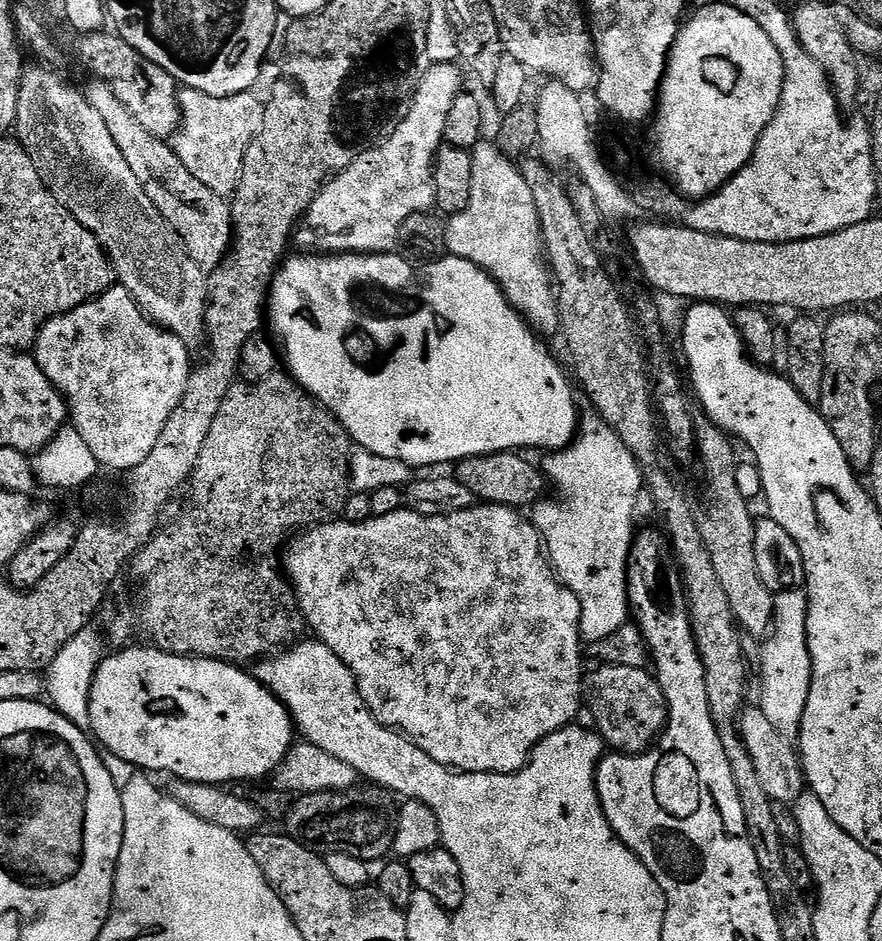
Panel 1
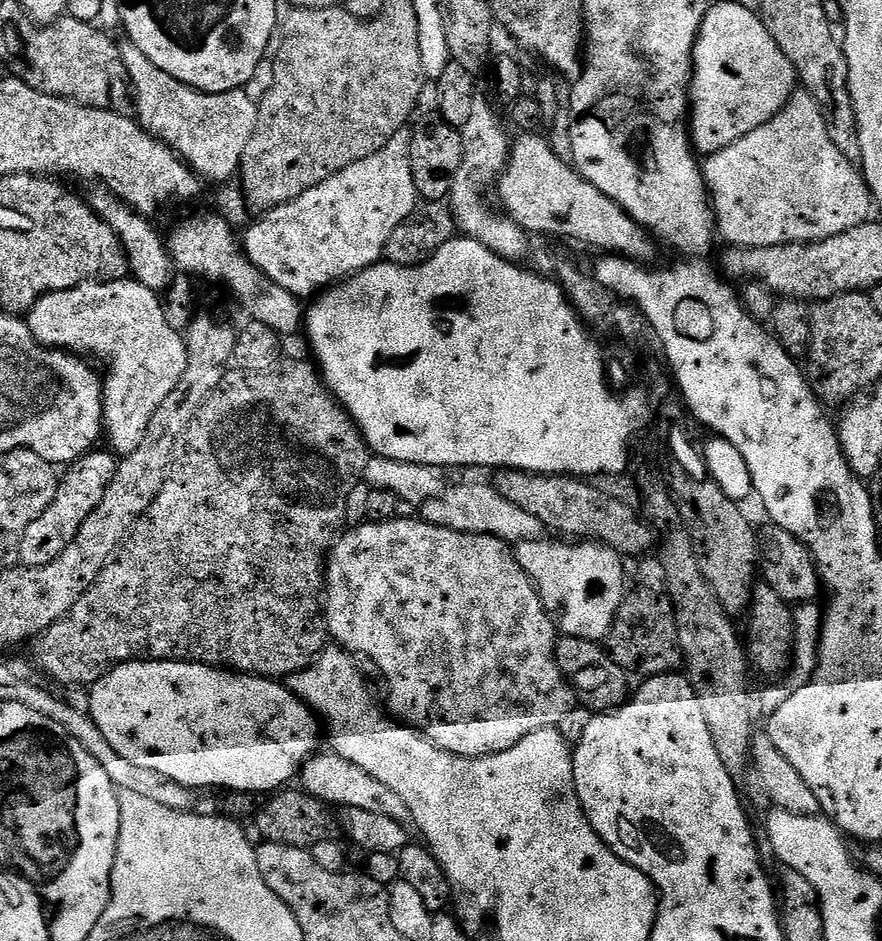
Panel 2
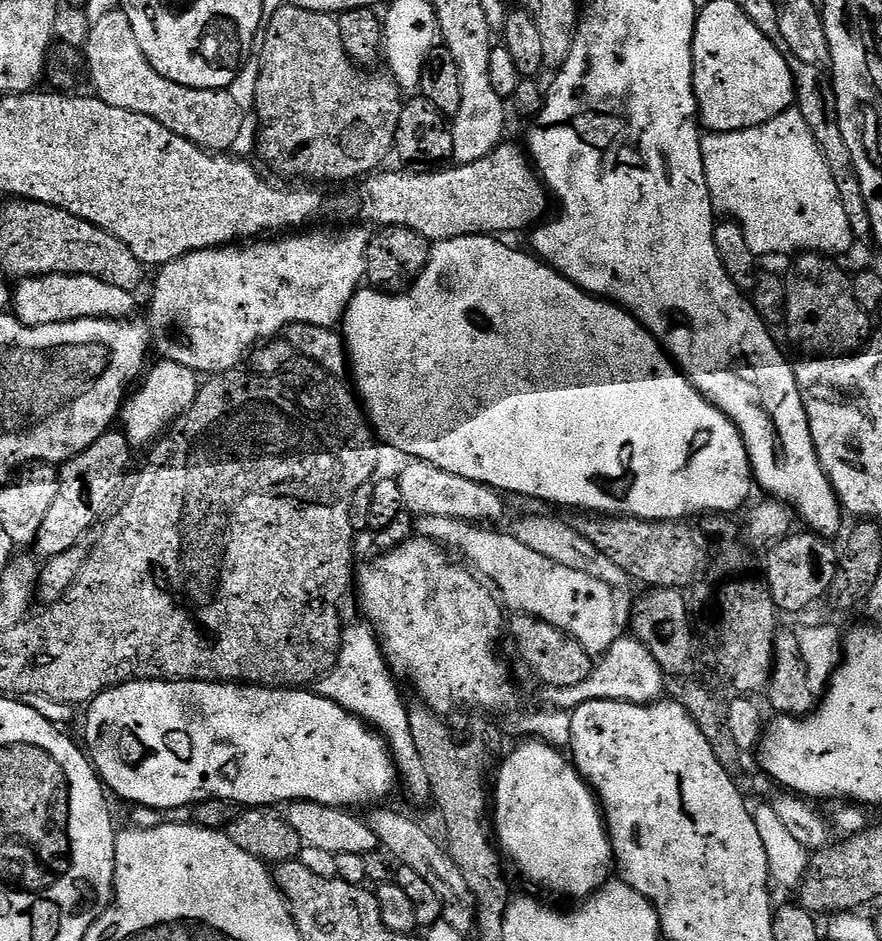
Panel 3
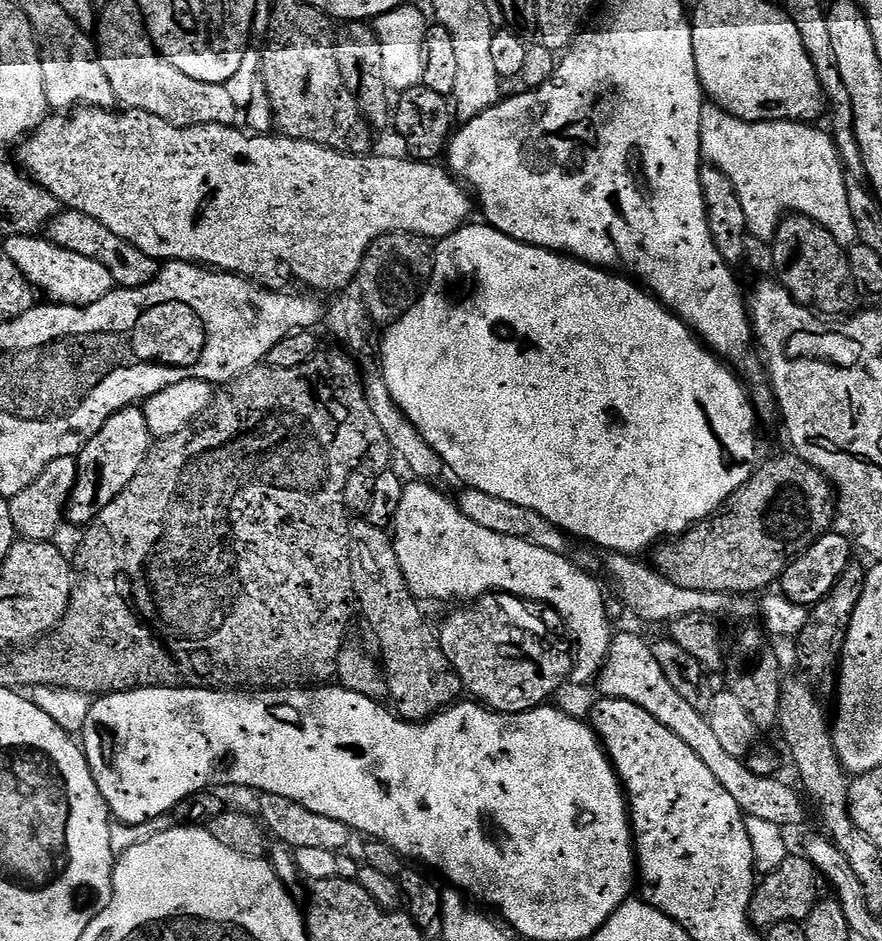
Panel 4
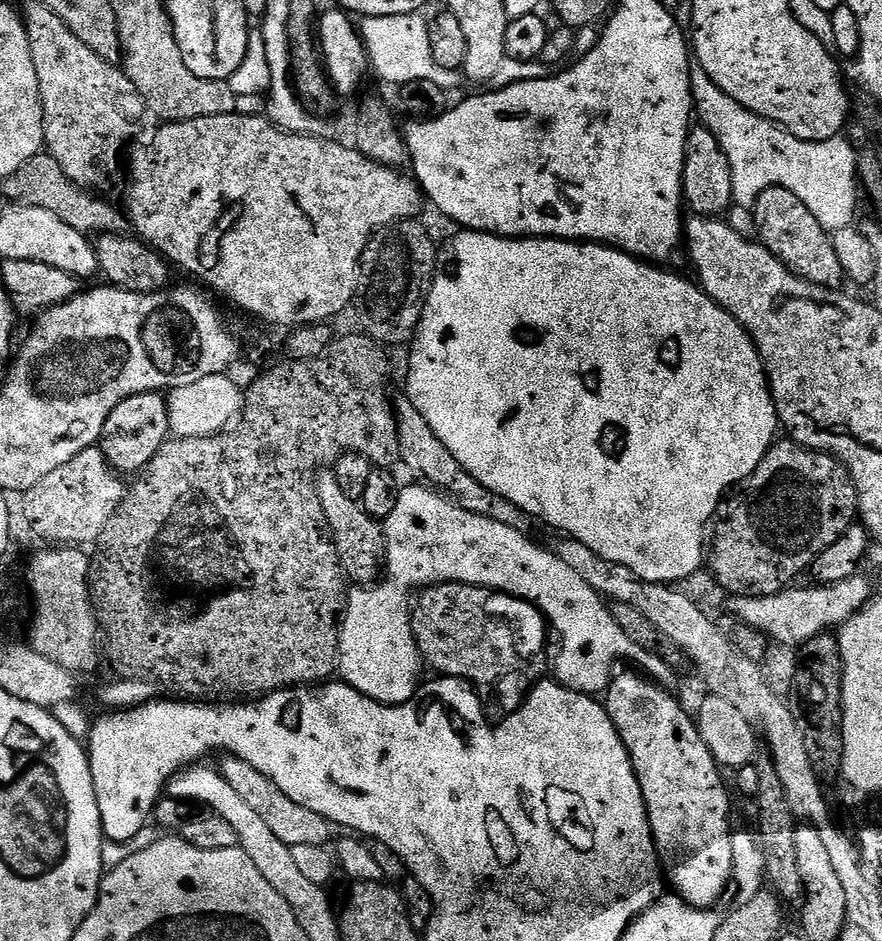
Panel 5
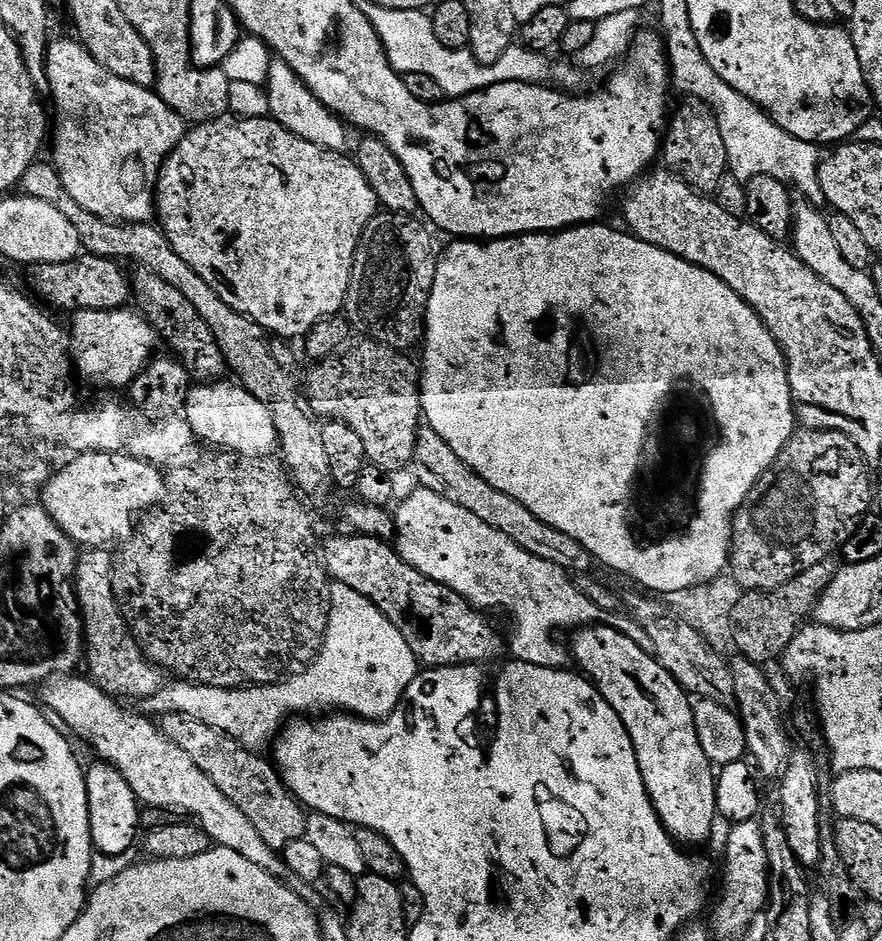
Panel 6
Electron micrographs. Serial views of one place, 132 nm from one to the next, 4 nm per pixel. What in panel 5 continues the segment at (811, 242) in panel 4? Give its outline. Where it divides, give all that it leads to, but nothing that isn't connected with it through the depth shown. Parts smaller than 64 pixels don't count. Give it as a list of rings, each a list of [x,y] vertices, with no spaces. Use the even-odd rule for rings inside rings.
[[[771,188],[761,194],[754,209],[758,221],[758,236],[765,248],[768,248],[787,268],[798,276],[818,284],[821,288],[839,289],[846,280],[842,262],[834,250],[834,242],[822,222],[810,214],[810,206],[790,194],[785,188]]]

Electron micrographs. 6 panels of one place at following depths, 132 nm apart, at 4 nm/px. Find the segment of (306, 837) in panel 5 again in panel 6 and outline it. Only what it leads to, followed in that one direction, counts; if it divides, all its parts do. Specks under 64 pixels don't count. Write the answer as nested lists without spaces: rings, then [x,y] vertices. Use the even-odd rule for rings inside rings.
[[[169,714],[159,721],[158,727],[166,738],[170,738],[182,750],[186,750],[186,754],[190,754],[190,758],[194,758],[194,766],[198,766],[198,770],[205,772],[220,787],[222,794],[226,794],[226,798],[230,798],[235,802],[251,820],[258,822],[259,827],[263,829],[265,840],[284,846],[292,839],[305,839],[308,816],[305,809],[298,803],[296,797],[285,788],[284,781],[280,779],[275,767],[269,766],[267,768],[256,757],[259,755],[253,754],[247,748],[243,748],[238,741],[230,739],[223,732],[214,730],[202,722],[191,720],[189,716]]]

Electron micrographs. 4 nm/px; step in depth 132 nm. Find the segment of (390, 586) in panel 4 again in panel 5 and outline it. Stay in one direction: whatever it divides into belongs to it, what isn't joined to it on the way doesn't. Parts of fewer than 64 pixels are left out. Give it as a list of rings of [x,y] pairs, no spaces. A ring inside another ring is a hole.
[[[324,470],[317,475],[316,493],[324,507],[327,527],[333,533],[348,532],[341,540],[335,541],[336,551],[340,553],[347,579],[356,586],[372,586],[377,583],[385,559],[384,530],[376,520],[358,503],[357,497],[348,493],[349,489],[340,482],[335,471]],[[336,531],[336,532],[335,532]]]

